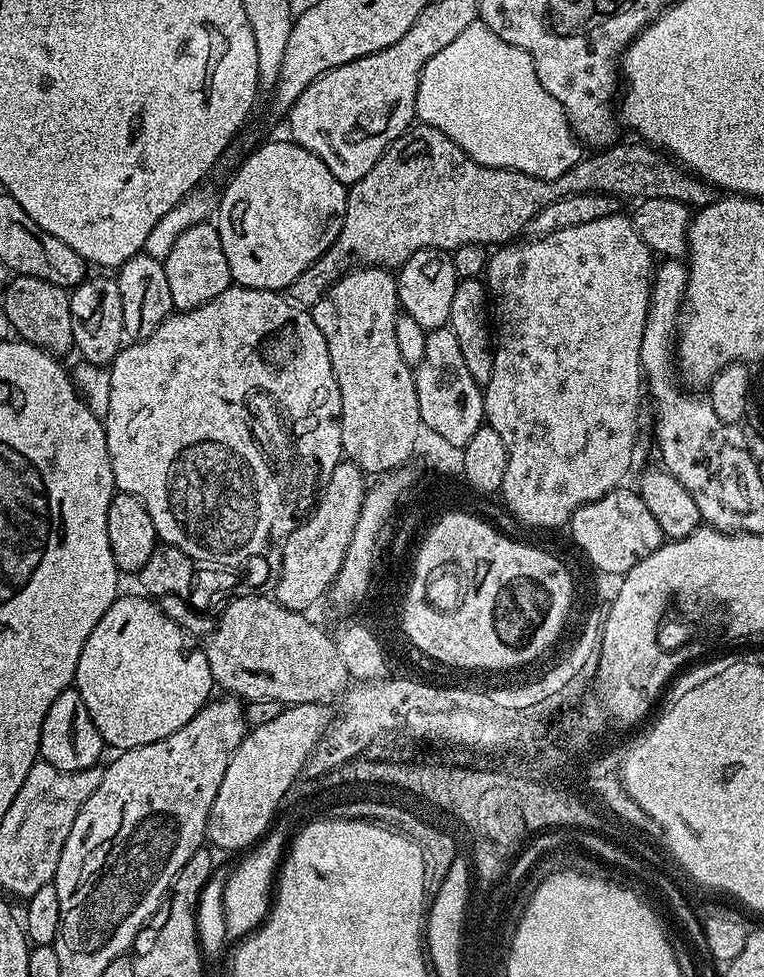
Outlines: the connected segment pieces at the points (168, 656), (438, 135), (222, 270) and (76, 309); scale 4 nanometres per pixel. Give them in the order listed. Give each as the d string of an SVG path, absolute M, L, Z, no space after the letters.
M144 594L124 595L117 595L110 610L98 618L98 626L90 630L90 638L82 646L82 658L78 658L74 681L76 691L82 694L82 702L86 702L86 710L90 710L94 726L98 726L98 734L102 734L109 749L115 750L146 746L174 734L174 730L182 730L209 703L214 689L208 653L201 641L182 630L178 622L170 622L155 599Z
M413 123L403 134L374 162L372 169L348 188L346 214L342 222L342 230L336 241L325 250L286 290L289 300L300 308L311 309L318 303L321 296L341 280L354 266L371 266L374 268L399 269L418 250L437 248L449 254L467 244L483 246L503 246L515 241L527 229L528 223L550 202L558 202L558 198L570 194L590 194L604 192L608 196L623 198L625 201L649 200L650 198L674 198L674 202L682 202L699 210L717 199L717 189L692 175L687 168L669 158L661 149L650 144L635 142L623 144L617 142L603 150L593 151L592 156L585 155L573 168L566 170L553 180L534 178L530 174L522 174L509 168L491 168L479 164L458 147L442 130L429 124Z
M215 223L195 224L182 234L178 234L178 242L170 248L170 254L163 258L166 270L166 282L170 285L170 298L175 311L189 312L222 294L222 290L233 287L230 265L226 262L226 254L222 251L222 238L218 238Z
M106 274L87 277L76 288L71 289L70 318L74 333L75 351L80 352L85 363L95 367L109 365L124 344L122 296L113 277Z

